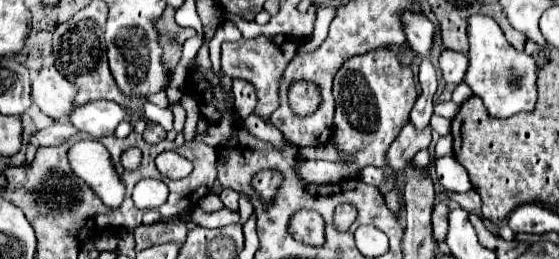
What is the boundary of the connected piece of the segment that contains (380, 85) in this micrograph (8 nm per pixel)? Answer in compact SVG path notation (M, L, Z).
M379 48L373 52L367 52L363 56L349 58L337 72L333 82L333 96L335 96L335 134L333 134L333 146L351 156L351 162L309 162L303 160L297 164L297 176L305 182L321 182L321 184L337 184L341 180L357 176L357 170L365 166L385 166L385 152L391 146L391 142L399 136L401 128L409 122L409 112L417 100L417 88L413 82L413 74L409 66L401 66L401 60L395 50L391 48Z

